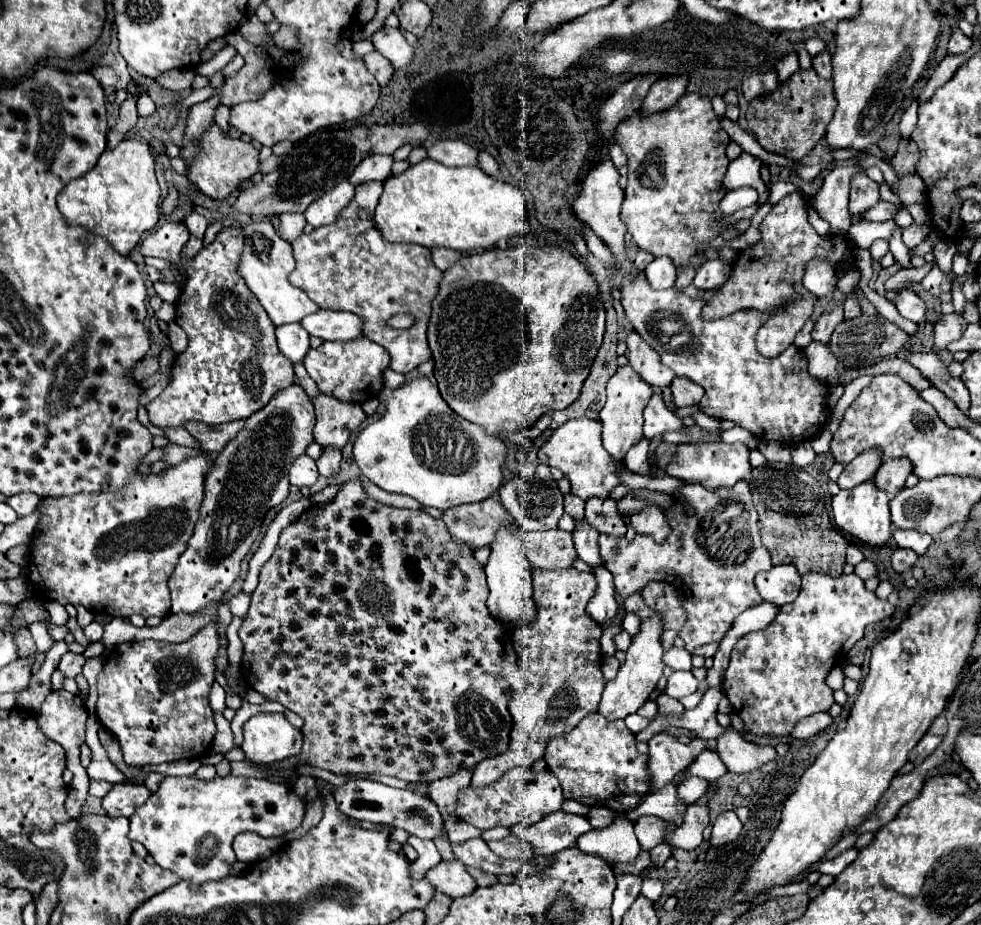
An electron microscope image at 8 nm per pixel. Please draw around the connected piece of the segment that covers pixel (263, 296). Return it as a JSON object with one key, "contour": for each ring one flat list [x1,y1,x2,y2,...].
{"contour":[[248,224,244,226,246,246,244,256,240,260,240,276,246,280,252,294,260,300,266,314,274,320,274,326,282,326,288,322,300,322,304,316,318,310,318,304,312,302,300,288,292,286,288,274,294,270,292,246,282,240,272,224]]}

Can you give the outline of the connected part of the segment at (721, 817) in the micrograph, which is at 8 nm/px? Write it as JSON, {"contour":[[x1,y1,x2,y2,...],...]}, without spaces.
{"contour":[[728,810,728,812,720,812,714,826,712,826,712,838,710,838,710,844,712,846,722,846,722,844,728,844,732,840,736,840,740,836,740,830,742,830,742,822,738,820,736,812,734,810]]}

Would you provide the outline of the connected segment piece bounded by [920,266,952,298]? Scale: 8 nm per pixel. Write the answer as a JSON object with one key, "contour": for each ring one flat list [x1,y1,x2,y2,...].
{"contour":[[938,266,932,268,932,272,928,272,920,284,922,284,924,290,928,290,936,298,940,298,944,292,950,292,950,288,952,288,950,280,940,272]]}

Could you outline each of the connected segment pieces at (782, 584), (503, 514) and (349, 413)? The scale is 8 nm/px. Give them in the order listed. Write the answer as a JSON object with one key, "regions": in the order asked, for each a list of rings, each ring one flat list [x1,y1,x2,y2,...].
{"regions":[[[780,564,768,572,760,572,754,578,754,584,762,600,772,602,776,606,784,606,798,598,800,574,796,572,794,564]],[[498,500,456,506,442,514,442,520,454,540,468,544,472,550,492,546,498,528,512,526,512,514]],[[324,394,312,400,316,408,316,426,314,426,314,440,322,448,338,448,342,450,350,430,358,428,366,414,360,404,342,402]]]}

